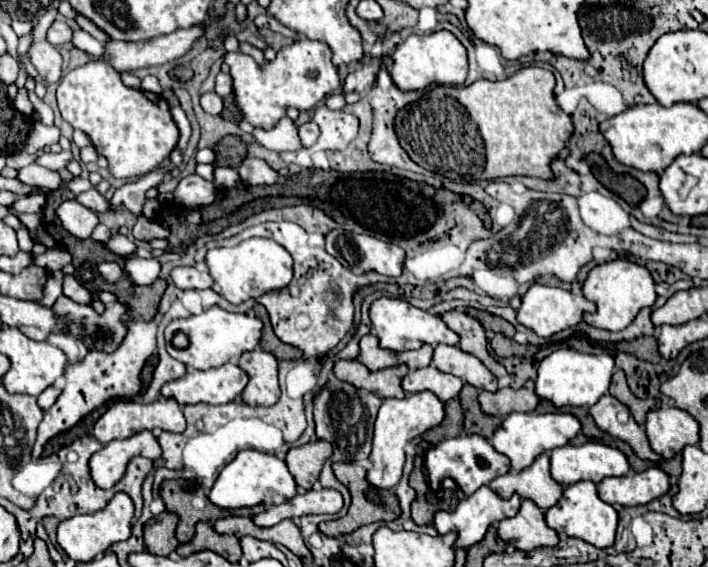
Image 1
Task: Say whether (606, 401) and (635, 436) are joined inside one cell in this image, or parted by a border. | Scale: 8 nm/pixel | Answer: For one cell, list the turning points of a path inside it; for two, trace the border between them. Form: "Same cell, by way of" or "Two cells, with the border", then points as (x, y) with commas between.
Same cell, by way of (618, 428)

